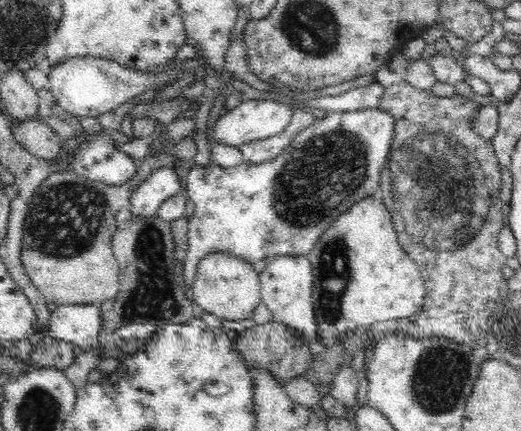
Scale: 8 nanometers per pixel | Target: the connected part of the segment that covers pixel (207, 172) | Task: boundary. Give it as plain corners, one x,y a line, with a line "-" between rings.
365,108
362,110
353,110
350,112
329,111
323,118
316,119
310,126
307,126
300,134
294,136
294,140
280,153
276,158
268,162
249,164
248,161
242,161
241,165
232,168
222,168
220,165
210,164
207,167
196,165
183,173
184,189
183,192
187,198
194,202
194,214
188,222
188,250
187,258
183,263
183,273
181,280
185,289
192,288
194,284
197,264
207,255
214,251
228,251
246,261
254,263
261,258
270,259
280,255
304,256
314,248
320,235
332,224
336,222
339,214
345,213
355,202
361,201
370,195
380,195
381,172
387,163
392,140
394,138
394,119
392,115
380,108

